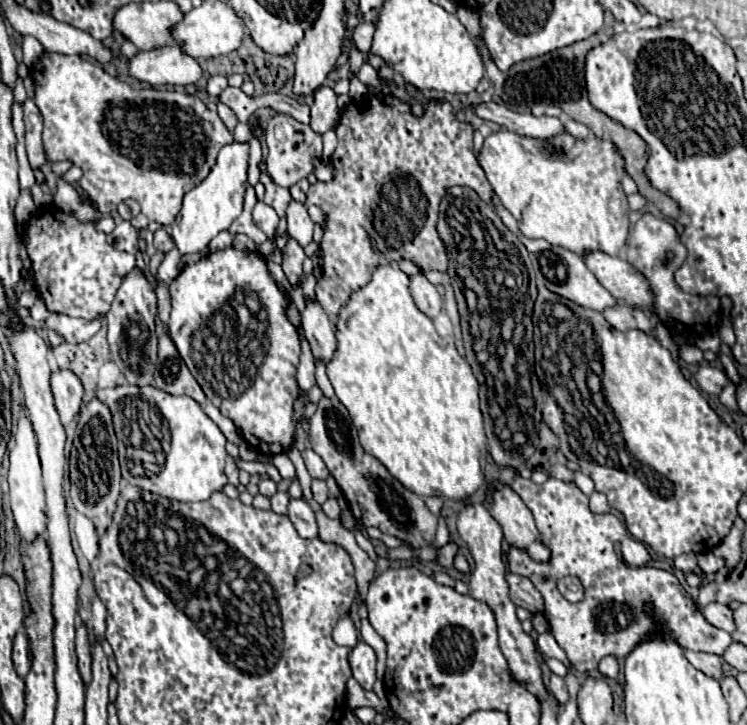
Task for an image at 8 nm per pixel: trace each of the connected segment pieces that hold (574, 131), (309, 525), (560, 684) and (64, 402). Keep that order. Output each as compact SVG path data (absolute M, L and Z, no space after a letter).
M561 115L559 117L563 123L565 123L565 129L575 137L575 139L587 139L587 137L591 137L591 131L589 131L589 127L587 125L581 125L581 123L577 123L577 121L573 121L569 115Z
M291 499L289 501L289 511L287 517L291 519L291 523L295 525L299 537L317 537L317 523L315 523L315 513L309 507L309 503L305 499Z
M551 675L551 687L549 687L549 691L559 701L559 705L565 705L569 701L569 693L567 693L567 685L565 685L563 677Z
M59 369L51 375L51 391L61 423L69 425L81 407L81 397L83 397L81 379L69 369Z

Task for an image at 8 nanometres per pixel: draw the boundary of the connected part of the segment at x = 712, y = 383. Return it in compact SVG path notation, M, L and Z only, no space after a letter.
M711 363L699 365L699 371L695 373L695 379L697 379L701 391L707 393L707 395L719 395L721 389L729 383L729 377L719 367L715 367Z

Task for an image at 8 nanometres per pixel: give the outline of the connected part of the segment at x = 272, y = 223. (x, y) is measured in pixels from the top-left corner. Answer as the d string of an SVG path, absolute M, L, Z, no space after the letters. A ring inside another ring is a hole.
M257 201L255 209L253 209L253 223L267 235L267 237L273 237L275 235L275 229L277 229L277 223L279 223L279 217L275 213L273 207L265 205L263 201Z

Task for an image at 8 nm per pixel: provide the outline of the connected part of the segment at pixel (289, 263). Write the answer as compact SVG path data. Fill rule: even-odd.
M285 231L283 237L287 239L287 245L285 245L285 251L283 251L283 271L289 279L289 283L295 287L299 277L303 275L303 259L305 259L305 253L303 253L303 247Z

